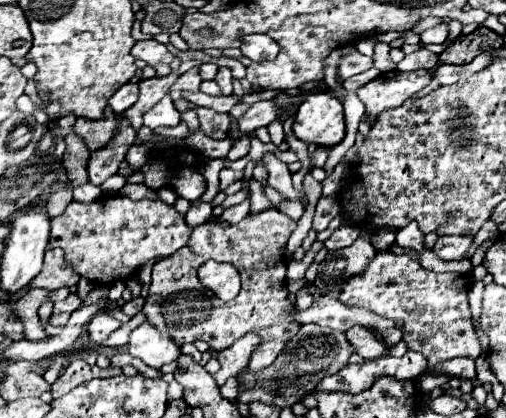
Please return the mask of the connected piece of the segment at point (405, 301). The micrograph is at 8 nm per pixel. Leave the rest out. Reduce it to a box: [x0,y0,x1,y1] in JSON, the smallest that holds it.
[339,251,481,369]

